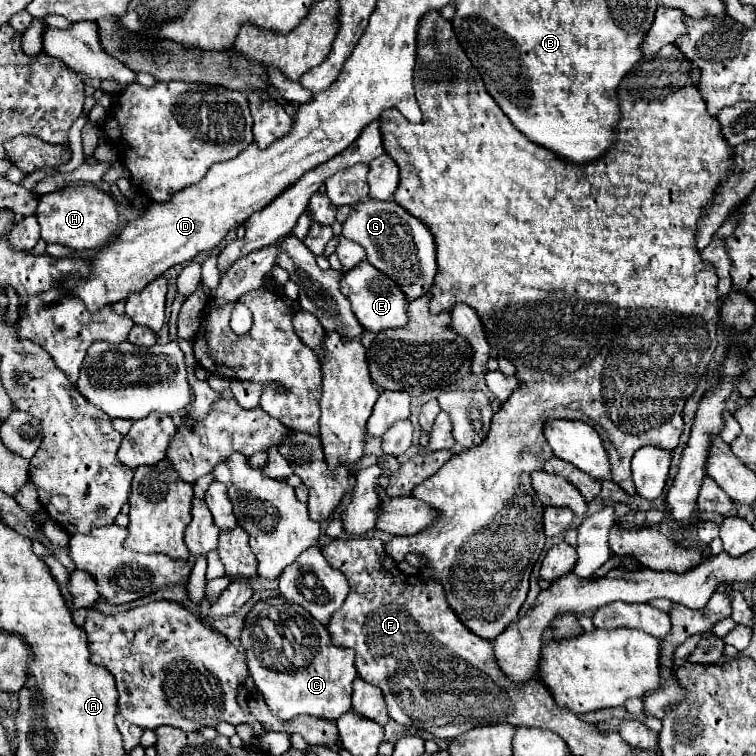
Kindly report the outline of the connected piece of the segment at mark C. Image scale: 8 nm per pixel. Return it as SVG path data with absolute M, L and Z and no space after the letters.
M284 597L258 601L246 615L240 643L246 651L254 685L262 693L272 715L282 719L282 723L296 715L336 721L350 711L350 691L356 679L354 651L334 647L326 627L304 607Z

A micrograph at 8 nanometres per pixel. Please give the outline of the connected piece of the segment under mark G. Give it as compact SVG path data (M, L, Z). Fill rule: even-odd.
M362 199L354 203L352 213L342 225L342 235L360 243L366 249L368 263L398 283L408 301L414 301L430 291L438 267L434 237L422 221L412 217L398 203L374 199Z

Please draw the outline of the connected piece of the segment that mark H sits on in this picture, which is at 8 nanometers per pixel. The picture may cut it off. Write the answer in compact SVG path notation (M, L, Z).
M68 185L56 193L42 195L38 199L36 219L40 223L40 237L46 243L58 243L74 251L98 251L120 231L120 217L112 195L94 185Z

